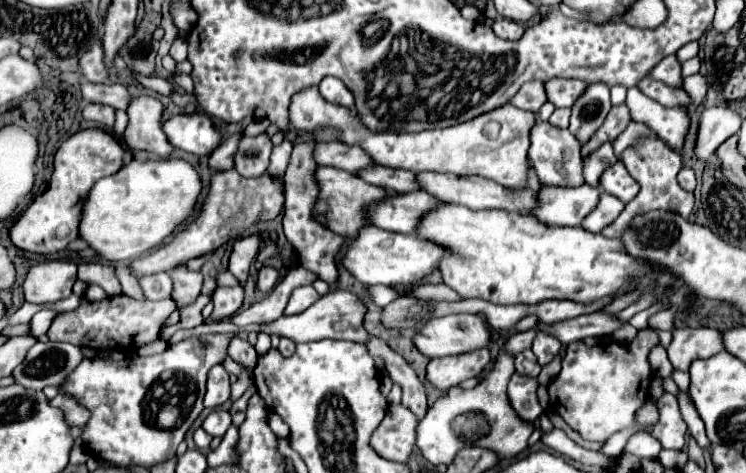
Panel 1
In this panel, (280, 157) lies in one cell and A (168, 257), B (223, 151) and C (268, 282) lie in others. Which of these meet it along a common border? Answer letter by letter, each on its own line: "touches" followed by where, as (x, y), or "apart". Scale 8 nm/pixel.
A: touches (273, 177)
B: apart
C: apart

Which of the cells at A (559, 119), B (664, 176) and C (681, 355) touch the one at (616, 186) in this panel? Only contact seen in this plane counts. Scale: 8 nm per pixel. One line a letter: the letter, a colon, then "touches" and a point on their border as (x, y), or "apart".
A: apart
B: touches (633, 178)
C: apart

